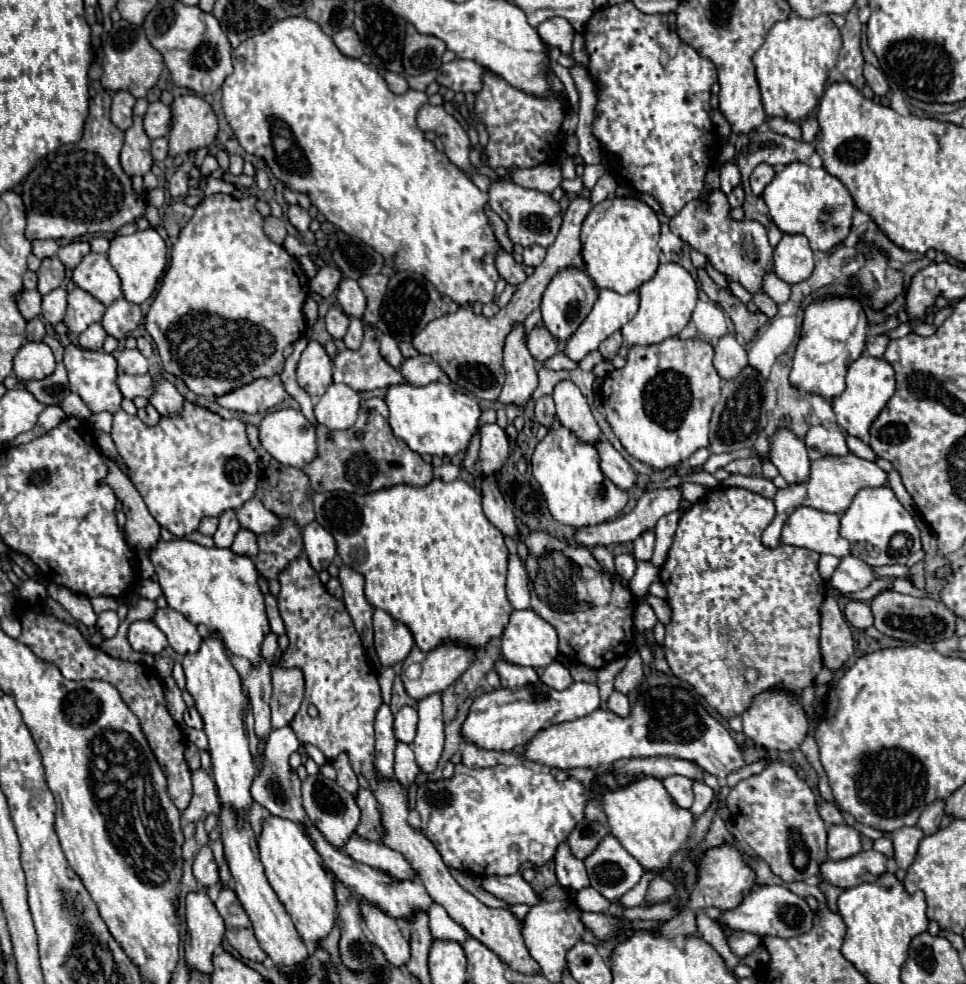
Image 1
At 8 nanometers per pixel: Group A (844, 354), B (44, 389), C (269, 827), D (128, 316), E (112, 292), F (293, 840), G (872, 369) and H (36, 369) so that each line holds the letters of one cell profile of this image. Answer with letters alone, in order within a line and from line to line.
A
B
C F
D
E
G
H

